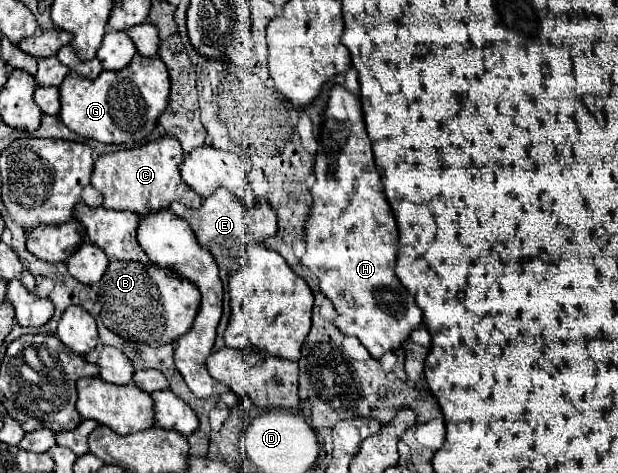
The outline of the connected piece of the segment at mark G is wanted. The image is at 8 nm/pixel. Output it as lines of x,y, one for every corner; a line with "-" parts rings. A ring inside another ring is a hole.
111,30
111,32
105,34
105,38
103,38
103,42
101,42
101,48
97,50
97,58
101,60
105,72
101,72
101,76
95,78
95,80
87,80
87,78
83,78
83,76
79,76
79,74
75,74
75,72
69,72
67,80
63,80
63,84
61,84
61,88
59,88
59,92
61,92
61,112
59,112
59,116
61,116
61,120
65,122
65,126
71,128
71,132
75,132
75,134
79,134
79,136
85,136
85,138
93,138
93,140
97,140
97,142
105,142
105,144
137,144
137,142
141,142
147,134
151,134
151,130
157,126
157,118
161,116
163,108
167,108
167,100
169,100
169,74
167,74
165,64
163,64
159,58
145,58
145,56
139,56
139,54
135,56
135,54
137,54
137,48
135,48
135,44
131,42
131,38
127,36
127,32
-
133,56
135,56
135,72
131,72
129,68
125,68
125,66
133,60

